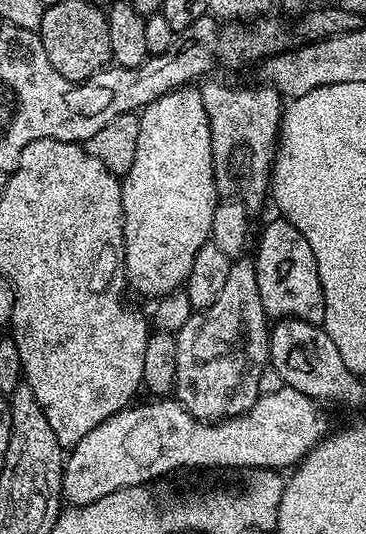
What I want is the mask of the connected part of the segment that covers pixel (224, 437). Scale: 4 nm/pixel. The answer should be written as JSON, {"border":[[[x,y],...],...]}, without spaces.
{"border":[[[285,385],[282,389],[278,390],[278,393],[268,393],[266,395],[261,395],[259,399],[257,399],[255,405],[249,409],[246,413],[242,413],[241,415],[236,415],[233,419],[221,419],[219,421],[205,421],[203,419],[195,419],[192,414],[190,414],[182,404],[176,402],[175,398],[172,397],[160,397],[157,398],[155,401],[148,401],[152,403],[142,403],[138,407],[137,405],[129,405],[124,408],[124,410],[119,411],[117,415],[111,415],[106,421],[102,421],[102,425],[98,425],[94,429],[90,429],[90,433],[86,433],[86,437],[82,437],[82,441],[78,441],[75,447],[71,448],[67,452],[66,455],[66,462],[64,464],[64,494],[62,496],[63,502],[65,504],[74,506],[74,507],[81,507],[82,505],[86,505],[87,503],[93,503],[94,501],[98,501],[102,497],[106,497],[110,493],[114,493],[118,489],[126,489],[127,487],[143,487],[145,485],[151,484],[151,479],[156,479],[159,475],[168,475],[171,471],[180,471],[183,467],[248,467],[247,469],[285,469],[284,467],[288,467],[287,469],[295,468],[296,464],[300,462],[301,459],[307,455],[310,449],[314,449],[314,445],[320,442],[321,439],[324,438],[325,435],[329,434],[330,426],[328,427],[328,419],[324,416],[324,411],[319,402],[317,400],[312,399],[306,393],[298,393],[298,389],[294,389],[293,387]]]}

